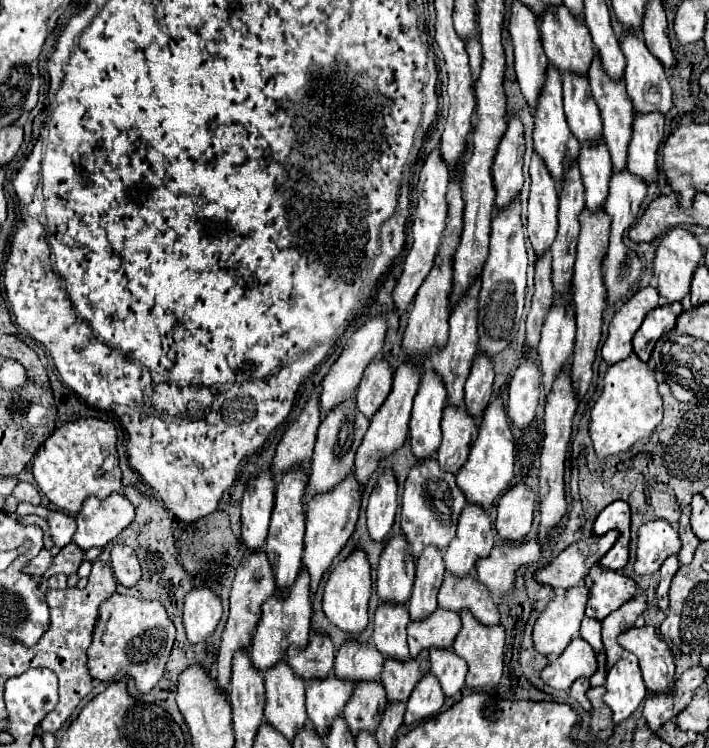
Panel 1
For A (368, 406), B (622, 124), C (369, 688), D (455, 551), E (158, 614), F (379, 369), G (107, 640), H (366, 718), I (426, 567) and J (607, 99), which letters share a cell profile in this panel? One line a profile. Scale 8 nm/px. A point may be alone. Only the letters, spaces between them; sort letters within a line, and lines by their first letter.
A F
B J
C H
D
E G
I

